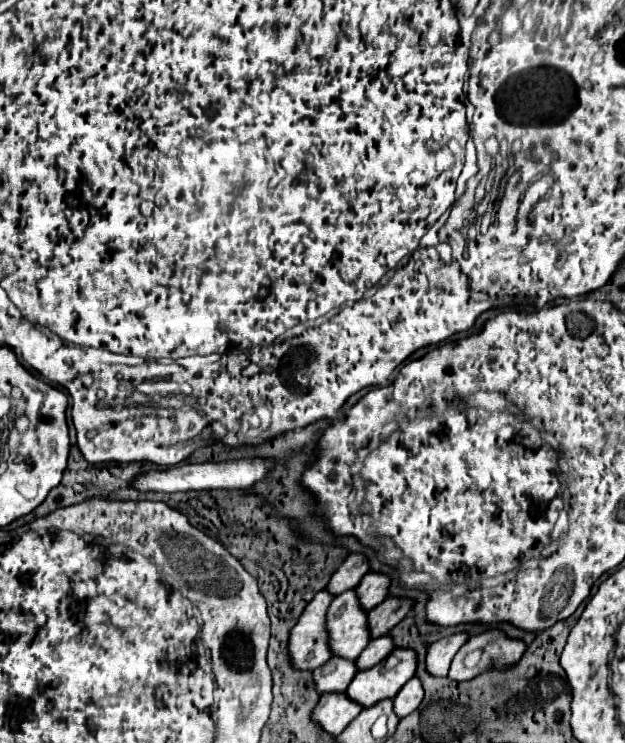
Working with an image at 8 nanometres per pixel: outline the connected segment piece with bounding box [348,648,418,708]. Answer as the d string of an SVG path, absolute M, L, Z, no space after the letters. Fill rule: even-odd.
M396 648L384 662L368 670L360 670L348 686L348 696L358 700L358 704L364 708L370 708L384 698L394 698L400 688L416 674L416 666L418 654L412 648ZM390 658L394 660L392 668L388 668Z

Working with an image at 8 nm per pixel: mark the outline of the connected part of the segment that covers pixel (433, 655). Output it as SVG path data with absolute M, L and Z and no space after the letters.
M458 632L458 634L446 636L446 638L430 644L428 656L426 656L428 672L432 672L434 676L446 676L452 658L456 656L456 652L460 650L460 646L466 640L468 640L468 632Z

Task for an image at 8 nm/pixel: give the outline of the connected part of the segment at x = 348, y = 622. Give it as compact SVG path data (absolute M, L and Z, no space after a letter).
M356 590L334 598L332 608L328 608L328 632L332 636L332 654L344 658L358 658L360 652L370 642L368 612L360 606Z

